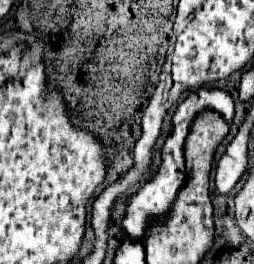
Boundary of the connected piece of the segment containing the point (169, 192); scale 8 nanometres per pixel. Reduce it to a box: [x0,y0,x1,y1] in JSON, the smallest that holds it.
[123,118,193,242]

